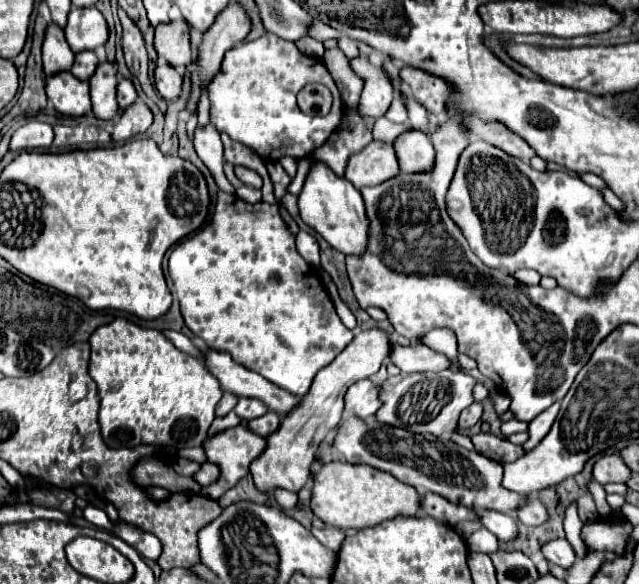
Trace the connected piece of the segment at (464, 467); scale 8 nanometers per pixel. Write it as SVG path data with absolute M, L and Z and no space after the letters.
M349 417L339 425L331 445L349 463L363 463L387 471L411 487L423 487L457 505L513 513L523 503L521 495L501 487L497 479L497 467L501 467L501 463L493 463L493 459L485 459L485 455L477 451L467 451L449 439L429 433L417 435L379 421L365 423L357 417Z

